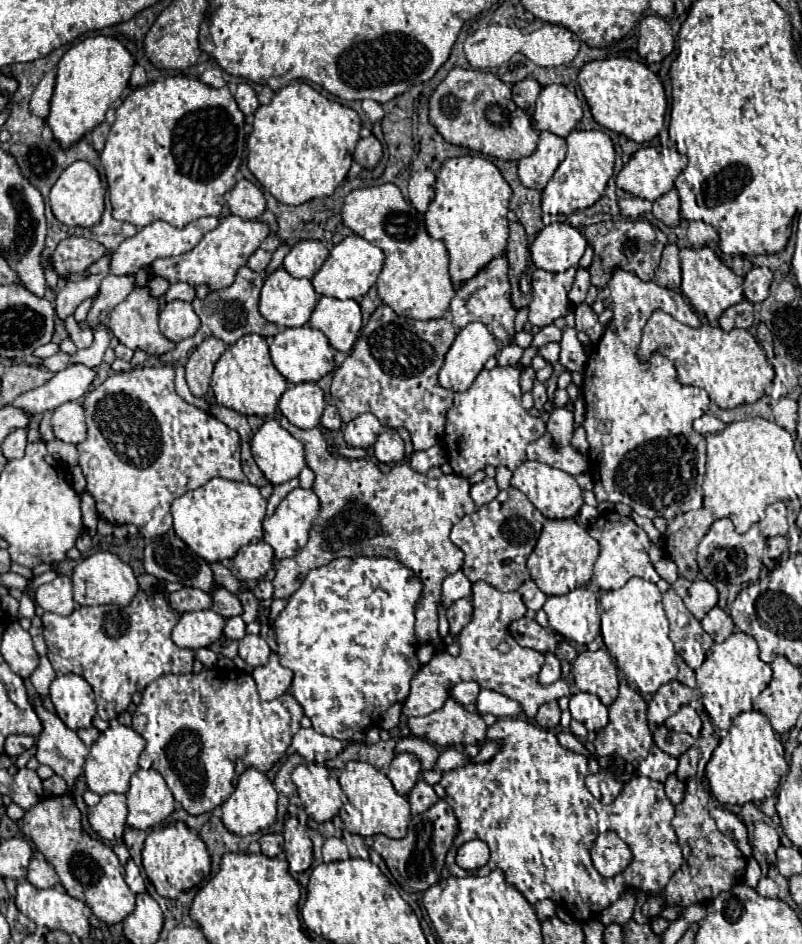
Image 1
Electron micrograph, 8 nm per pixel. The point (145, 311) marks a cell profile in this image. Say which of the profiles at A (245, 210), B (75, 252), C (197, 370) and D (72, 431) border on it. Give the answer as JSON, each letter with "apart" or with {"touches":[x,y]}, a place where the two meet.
{"A":"apart","B":"apart","C":"apart","D":"apart"}

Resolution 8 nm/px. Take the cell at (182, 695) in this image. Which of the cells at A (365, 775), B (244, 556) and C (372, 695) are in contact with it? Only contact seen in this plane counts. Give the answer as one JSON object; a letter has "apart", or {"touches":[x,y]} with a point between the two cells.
{"A":"apart","B":"apart","C":{"touches":[297,702]}}

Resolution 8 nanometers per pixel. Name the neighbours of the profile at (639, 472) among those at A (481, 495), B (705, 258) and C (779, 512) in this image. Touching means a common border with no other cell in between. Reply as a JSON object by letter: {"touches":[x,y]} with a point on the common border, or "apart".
{"A":"apart","B":{"touches":[690,304]},"C":"apart"}

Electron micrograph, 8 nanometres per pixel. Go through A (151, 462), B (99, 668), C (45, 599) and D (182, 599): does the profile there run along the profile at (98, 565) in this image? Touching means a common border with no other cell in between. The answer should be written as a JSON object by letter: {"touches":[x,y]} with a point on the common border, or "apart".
{"A":"apart","B":{"touches":[110,603]},"C":{"touches":[72,592]},"D":"apart"}

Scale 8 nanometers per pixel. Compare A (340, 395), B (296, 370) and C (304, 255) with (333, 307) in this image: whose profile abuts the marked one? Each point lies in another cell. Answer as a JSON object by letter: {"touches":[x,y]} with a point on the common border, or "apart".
{"A":{"touches":[356,340]},"B":{"touches":[323,334]},"C":"apart"}

